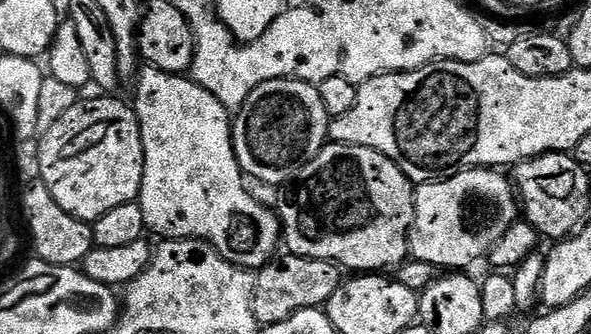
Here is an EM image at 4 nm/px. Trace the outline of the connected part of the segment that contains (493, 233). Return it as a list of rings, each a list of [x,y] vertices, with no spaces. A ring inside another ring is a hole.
[[[473,167],[467,171],[458,171],[446,179],[435,179],[432,183],[417,184],[414,193],[414,223],[410,227],[410,255],[420,261],[428,261],[428,265],[436,265],[440,269],[466,269],[469,263],[474,263],[477,259],[485,260],[490,254],[490,250],[508,233],[508,229],[513,223],[519,222],[520,219],[520,200],[516,194],[516,188],[509,178],[506,179],[501,170],[491,169],[488,167]]]

